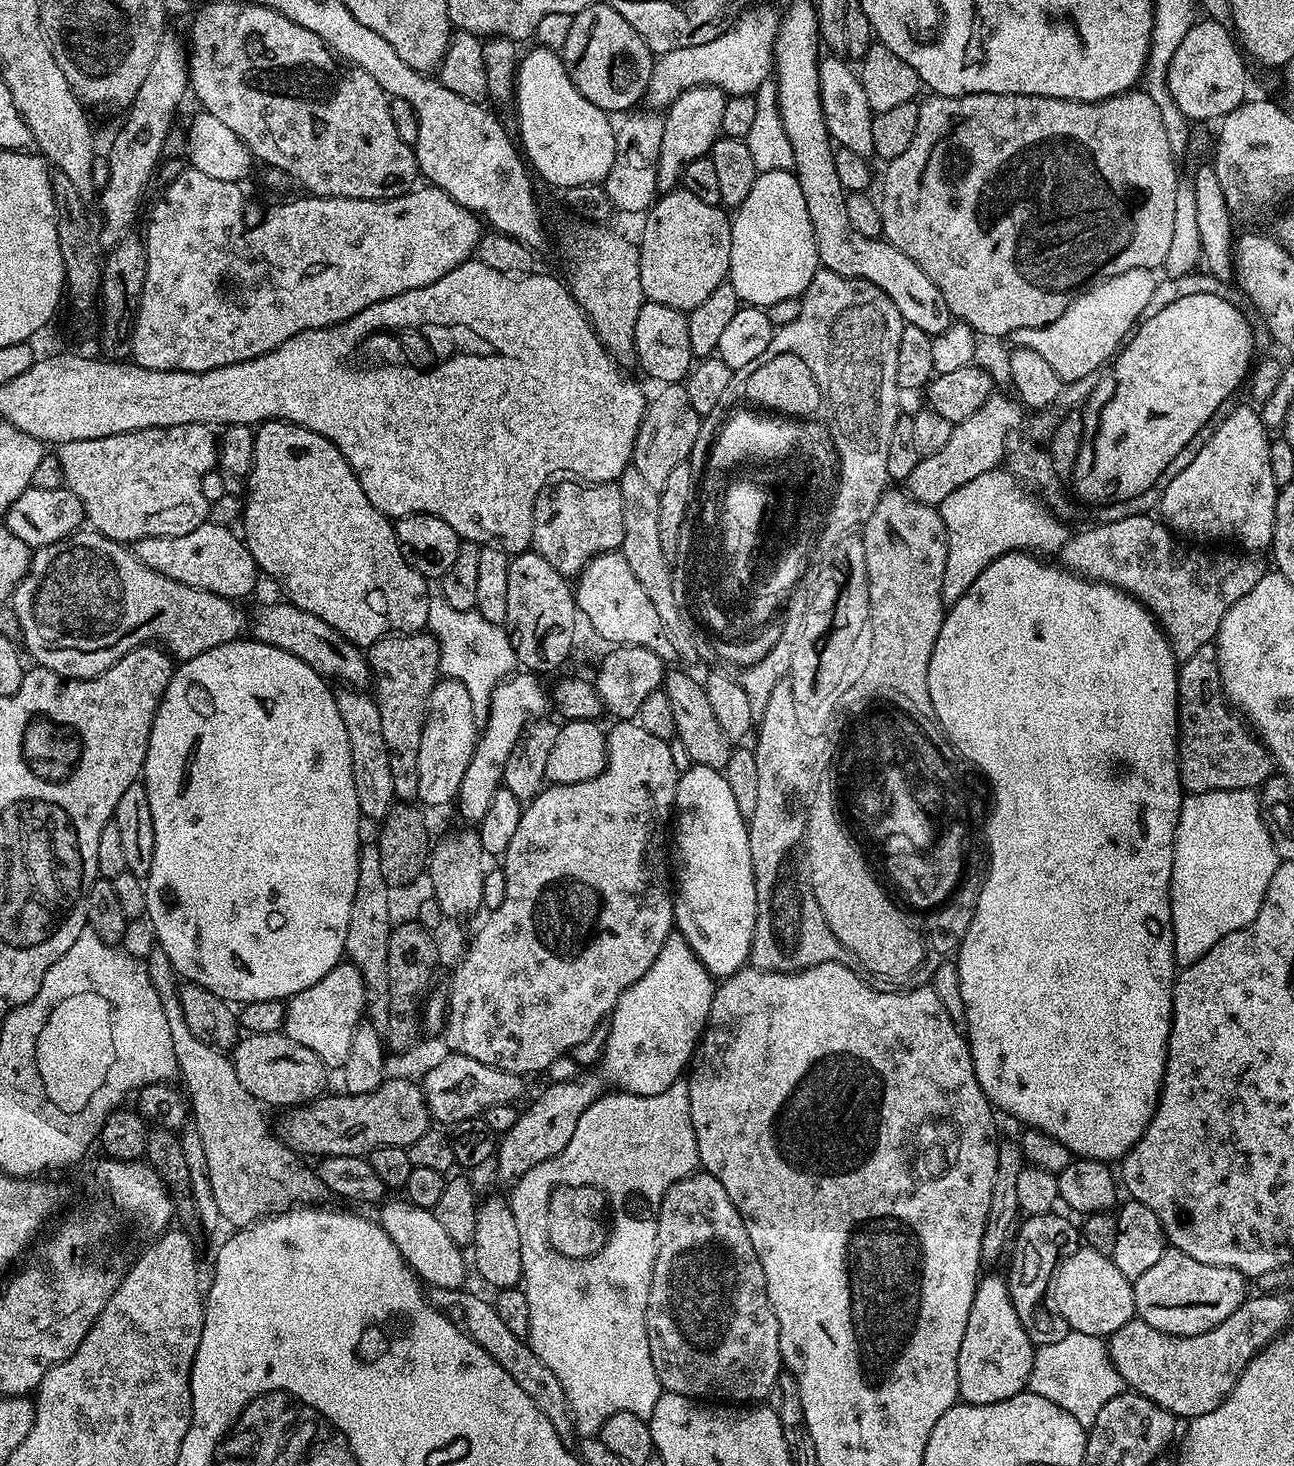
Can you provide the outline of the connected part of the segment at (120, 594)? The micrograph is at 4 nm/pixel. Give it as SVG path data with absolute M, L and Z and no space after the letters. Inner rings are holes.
M77 530L58 542L35 549L27 574L12 592L10 605L18 618L19 635L22 638L24 635L23 647L26 652L28 647L27 655L32 655L39 667L68 680L89 680L110 670L114 662L143 644L155 642L163 646L169 656L183 662L245 635L246 612L244 616L237 601L174 582L174 578L150 570L150 566L143 564L135 551L121 541L106 538L95 530L84 531Z

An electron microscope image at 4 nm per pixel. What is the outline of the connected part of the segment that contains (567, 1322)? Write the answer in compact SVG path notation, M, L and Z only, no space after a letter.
M681 1078L662 1094L653 1096L631 1096L629 1092L617 1091L616 1096L605 1094L591 1104L578 1118L578 1126L574 1126L574 1134L570 1142L566 1142L563 1150L554 1158L526 1170L511 1185L510 1203L514 1222L518 1226L518 1242L522 1258L522 1287L526 1294L526 1306L530 1306L530 1330L527 1341L534 1354L554 1370L558 1382L562 1382L562 1390L566 1390L566 1402L572 1411L572 1420L576 1423L576 1432L581 1437L596 1436L602 1422L610 1418L610 1414L629 1412L645 1418L651 1416L654 1406L661 1394L660 1379L654 1370L654 1362L650 1358L650 1342L646 1334L646 1302L650 1294L650 1282L656 1257L656 1239L658 1238L658 1214L660 1203L670 1190L675 1180L691 1176L700 1168L698 1158L698 1142L694 1138L694 1126L690 1118L690 1098L688 1097L687 1079Z

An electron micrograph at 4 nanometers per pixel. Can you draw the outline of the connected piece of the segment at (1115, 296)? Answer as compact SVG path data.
M1135 268L1126 270L1126 274L1104 280L1074 298L1062 315L1045 328L1027 328L1012 333L1011 343L1017 348L1034 350L1034 354L1039 354L1054 369L1054 374L1060 376L1061 381L1071 382L1092 376L1117 355L1126 337L1149 311L1148 303L1156 292L1156 275L1153 269Z

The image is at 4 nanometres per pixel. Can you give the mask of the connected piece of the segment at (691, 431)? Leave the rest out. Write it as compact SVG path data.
M683 383L666 384L659 391L653 400L651 397L647 401L640 433L636 435L631 463L631 467L636 468L638 474L642 474L642 479L657 490L666 486L666 478L670 478L674 466L683 464L689 459L702 421L694 406L690 406L688 390Z

